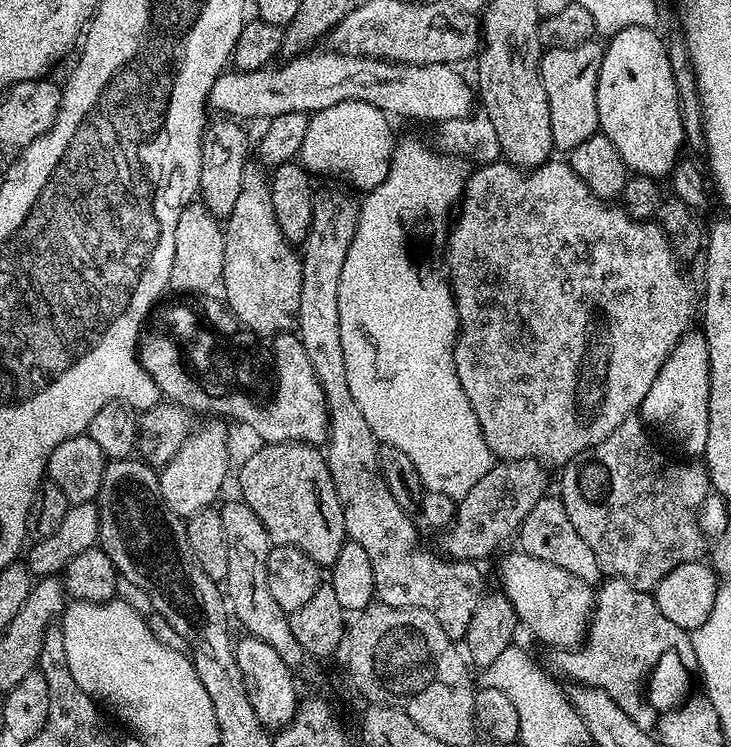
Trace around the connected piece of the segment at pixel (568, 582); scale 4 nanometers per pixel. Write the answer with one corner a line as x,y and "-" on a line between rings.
519,550
506,555
500,564
501,589
515,608
517,619
552,650
571,650
585,643
594,607
594,588
582,578
550,566

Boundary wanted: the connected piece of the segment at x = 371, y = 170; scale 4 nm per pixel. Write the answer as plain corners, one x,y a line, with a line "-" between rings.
361,100
338,102
338,106
313,112
306,126
306,139
302,141
299,163
317,177
333,176
336,179
333,181
353,184
363,190
377,188
388,177
392,161
394,139
391,123
393,121
388,113

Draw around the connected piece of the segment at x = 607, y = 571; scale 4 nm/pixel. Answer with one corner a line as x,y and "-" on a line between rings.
639,415
627,416
622,422
622,426
618,426
618,430
614,430
614,434
610,434
610,438
598,442
598,446
586,450
581,456
576,456
570,463
563,465
561,472
564,473
560,476
558,496
564,501
566,514
570,514
570,522
574,522
574,530
578,530
578,534
582,534
582,538
586,538
586,546
590,546
590,550
594,550
594,558
598,558
601,573
608,578
630,582
630,586
634,586
634,590
652,592
658,586
658,582
662,582
662,578
666,578
666,574
670,574
670,570
674,570
674,566
682,566
691,560
700,560
703,557
703,552
705,555
704,532
700,529
700,507
703,506
708,492
710,496
710,481
708,469
703,463
664,464
663,454
652,445
652,440
648,437
647,431
649,432
649,429

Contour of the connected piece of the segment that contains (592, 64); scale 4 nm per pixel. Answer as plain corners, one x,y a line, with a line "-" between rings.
593,38
573,48
550,48
540,57
540,77
546,86
546,98
550,102
550,134
557,153
567,154
574,146
597,135
598,74
604,57
604,44

